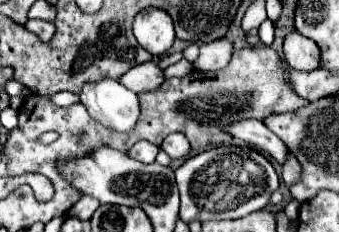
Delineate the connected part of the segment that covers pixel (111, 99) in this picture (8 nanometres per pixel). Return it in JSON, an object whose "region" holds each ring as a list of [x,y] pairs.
{"region":[[[105,78],[101,82],[85,84],[81,90],[81,104],[89,114],[109,130],[127,134],[137,124],[141,114],[139,96],[121,86],[119,80]]]}

